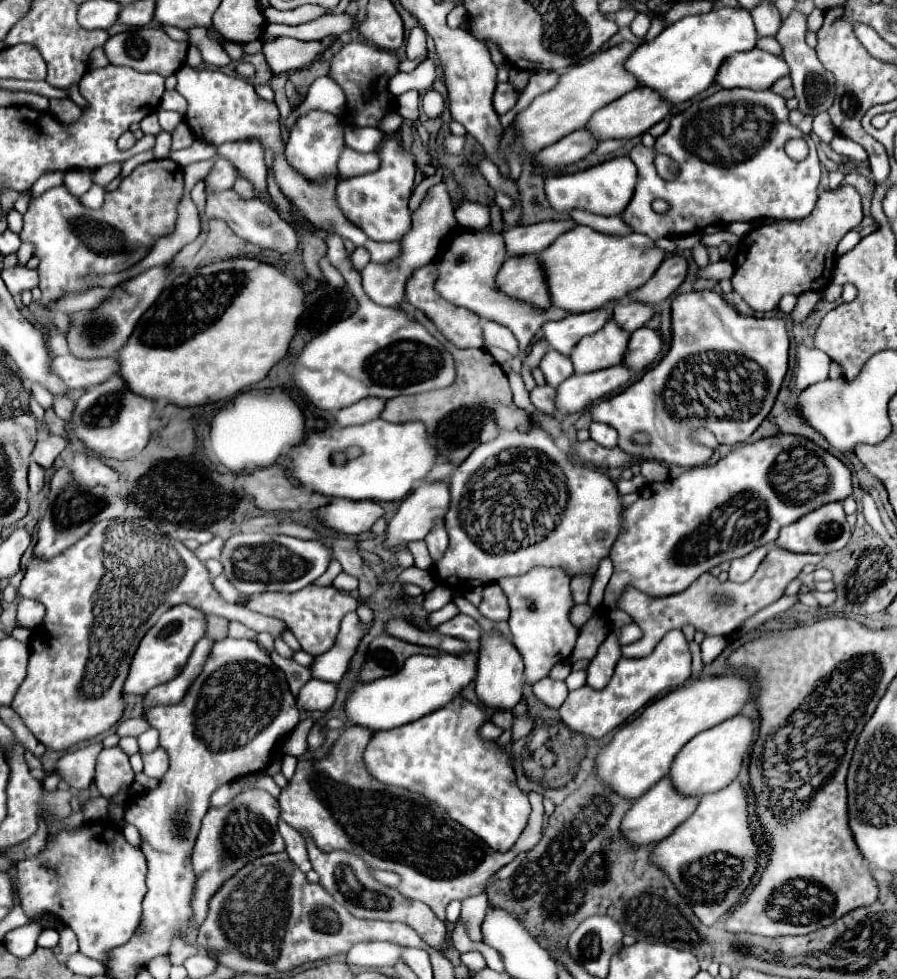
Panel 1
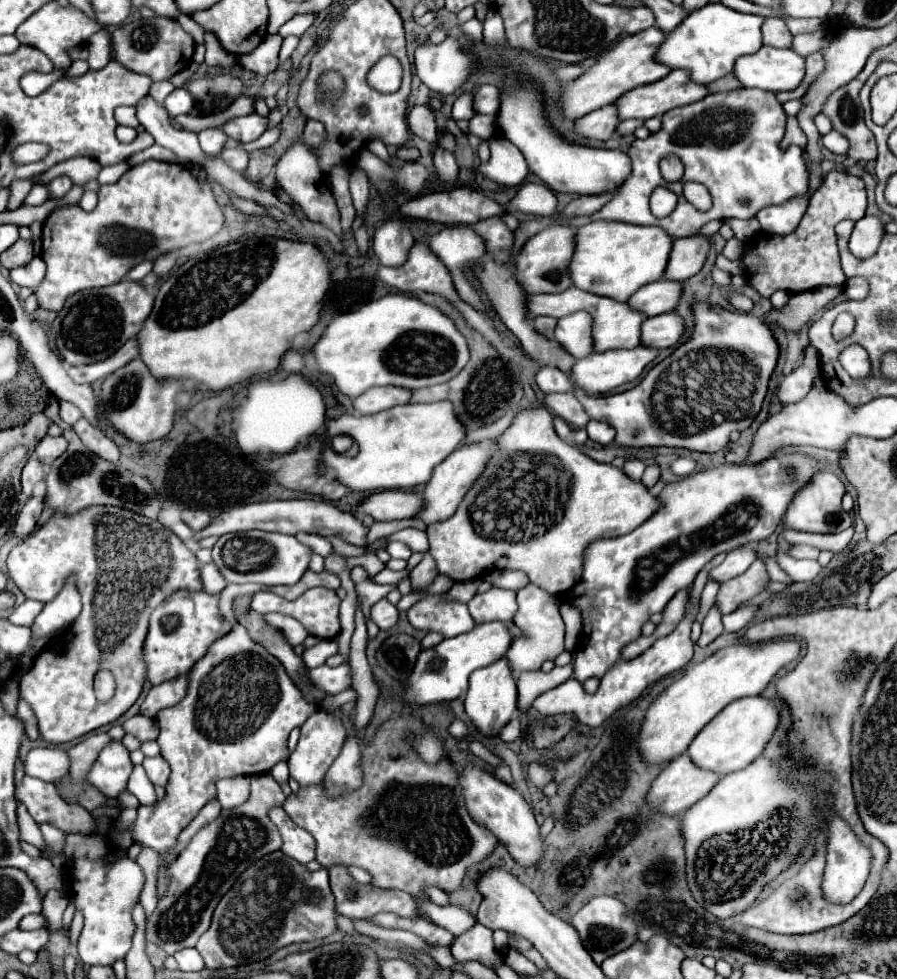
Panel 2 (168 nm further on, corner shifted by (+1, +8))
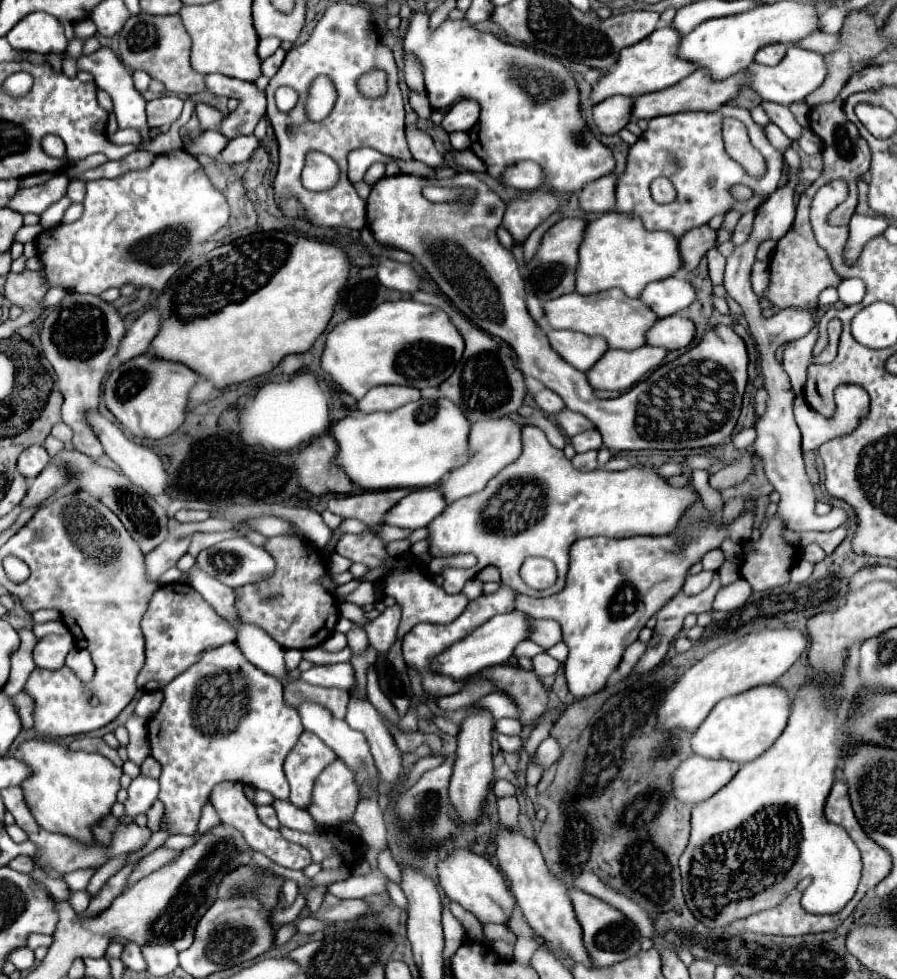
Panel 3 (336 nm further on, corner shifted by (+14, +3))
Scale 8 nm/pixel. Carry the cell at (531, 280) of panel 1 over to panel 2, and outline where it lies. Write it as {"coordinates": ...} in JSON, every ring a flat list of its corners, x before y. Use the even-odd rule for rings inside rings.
{"coordinates":[[552,225,532,239,520,249,514,261,514,279,526,293,562,293,562,289,570,287,568,263,574,249,574,229,568,225]]}

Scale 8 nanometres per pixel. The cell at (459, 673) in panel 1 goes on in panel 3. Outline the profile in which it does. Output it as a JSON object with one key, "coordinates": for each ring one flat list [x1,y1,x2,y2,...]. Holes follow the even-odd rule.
{"coordinates":[[511,610,507,614,497,614,489,622,485,622,483,626,473,630,467,638,463,638,461,642,455,642,449,650,439,654,433,660,433,670,441,672,445,676,453,676,455,680,465,680,471,674,483,670,487,666,495,666,495,664,509,660,513,656,515,646,527,638,529,638,529,616,525,612]]}

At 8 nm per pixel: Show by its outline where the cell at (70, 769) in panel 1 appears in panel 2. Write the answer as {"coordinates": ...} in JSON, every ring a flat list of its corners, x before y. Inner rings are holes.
{"coordinates":[[62,747,32,749,24,761,24,771,30,777,56,783,70,771,70,757]]}

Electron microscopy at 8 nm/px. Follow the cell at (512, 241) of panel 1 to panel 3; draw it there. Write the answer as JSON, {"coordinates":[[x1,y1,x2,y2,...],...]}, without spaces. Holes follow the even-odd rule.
{"coordinates":[[617,174,601,176,597,182,589,182,585,192,579,192,579,202,585,212,609,212,615,208]]}

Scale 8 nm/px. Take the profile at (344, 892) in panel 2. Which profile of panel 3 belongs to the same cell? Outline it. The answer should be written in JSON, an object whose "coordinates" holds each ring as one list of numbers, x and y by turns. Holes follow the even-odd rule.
{"coordinates":[[327,894,321,908,315,914,309,912,309,916,323,922,337,922,337,920,357,920,367,912,371,912,371,908,363,900,339,900]]}

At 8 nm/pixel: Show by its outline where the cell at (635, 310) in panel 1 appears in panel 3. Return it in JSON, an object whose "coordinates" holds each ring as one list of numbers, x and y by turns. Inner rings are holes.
{"coordinates":[[671,276,665,280,651,282,643,290,641,300,647,302,647,306,653,306,653,312,659,318,665,318,691,306,695,300,695,294,697,294,695,288,687,280,679,276]]}

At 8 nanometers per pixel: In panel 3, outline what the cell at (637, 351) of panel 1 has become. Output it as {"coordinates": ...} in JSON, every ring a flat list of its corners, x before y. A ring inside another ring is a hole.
{"coordinates":[[675,314,655,322,653,330,647,334,647,344,665,346,667,350,685,348,695,338,695,324,687,316]]}

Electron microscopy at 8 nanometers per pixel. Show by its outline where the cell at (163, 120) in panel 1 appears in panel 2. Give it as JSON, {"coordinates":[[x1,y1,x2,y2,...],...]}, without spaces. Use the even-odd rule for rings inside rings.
{"coordinates":[[158,81,158,83,154,83,154,85,150,87,150,97,152,97,156,103,164,105,164,99,166,99,166,95,168,95,172,89,174,89,174,85,172,85,170,81]]}

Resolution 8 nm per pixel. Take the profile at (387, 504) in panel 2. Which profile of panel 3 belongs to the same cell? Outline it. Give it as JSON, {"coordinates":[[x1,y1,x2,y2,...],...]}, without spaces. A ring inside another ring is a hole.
{"coordinates":[[421,488,413,490,407,498,403,498,389,516,385,518,385,524,399,526,399,528,425,528,433,518,437,518,447,508,445,496,437,488]]}

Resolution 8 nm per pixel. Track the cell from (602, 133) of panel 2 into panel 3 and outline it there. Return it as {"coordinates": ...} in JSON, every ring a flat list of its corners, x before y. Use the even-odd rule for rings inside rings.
{"coordinates":[[611,96,593,108,593,120,603,134,617,134,631,120,635,98]]}

